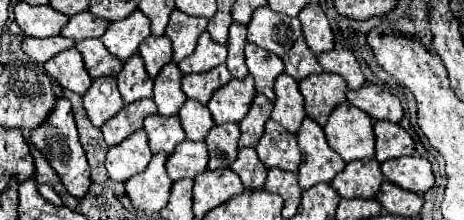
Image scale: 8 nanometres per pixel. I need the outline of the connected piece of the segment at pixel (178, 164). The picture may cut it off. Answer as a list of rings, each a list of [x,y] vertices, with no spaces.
[[[185,140],[175,148],[175,152],[167,160],[167,174],[171,180],[197,178],[207,170],[207,146],[205,142],[189,142]]]

